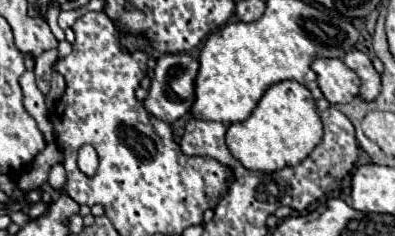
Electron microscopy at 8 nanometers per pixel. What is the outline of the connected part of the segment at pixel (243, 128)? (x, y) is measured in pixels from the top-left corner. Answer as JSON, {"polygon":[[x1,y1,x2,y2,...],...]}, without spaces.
{"polygon":[[291,80,273,84,263,94,253,114,245,122,231,124,225,134,225,142,233,158,239,160,247,170,259,172,275,172,303,162,321,142,321,138,323,126,311,92,303,84]]}

